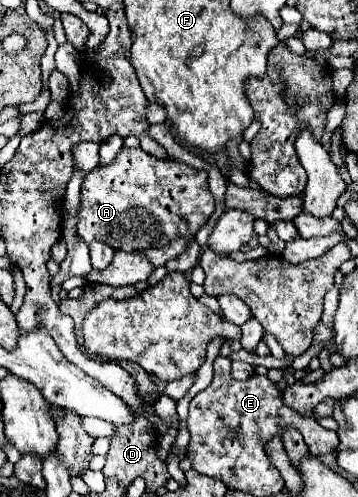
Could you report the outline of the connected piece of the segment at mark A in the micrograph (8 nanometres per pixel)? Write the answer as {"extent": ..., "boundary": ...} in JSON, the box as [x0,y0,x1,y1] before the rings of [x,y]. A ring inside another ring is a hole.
{"extent":[77,149,215,253],"boundary":[[[121,149],[109,165],[95,167],[85,175],[81,185],[81,211],[77,231],[85,243],[105,241],[115,251],[135,253],[153,247],[165,247],[179,237],[195,237],[195,233],[209,221],[213,209],[215,201],[207,185],[207,171],[193,169],[177,159],[159,161],[143,149]]]}

